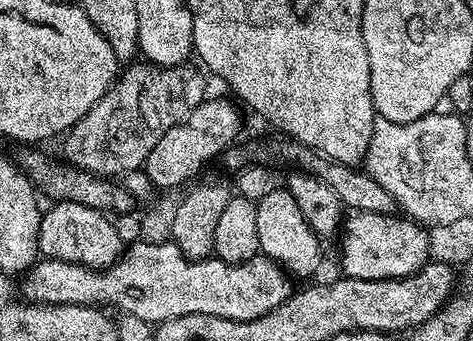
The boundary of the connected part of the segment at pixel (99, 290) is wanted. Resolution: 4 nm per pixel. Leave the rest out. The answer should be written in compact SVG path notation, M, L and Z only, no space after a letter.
M170 241L132 243L112 267L102 269L44 258L23 272L21 282L22 298L29 303L120 307L122 314L141 317L141 321L152 325L193 313L253 321L286 303L293 293L292 276L262 253L247 263L227 263L218 257L187 259Z

